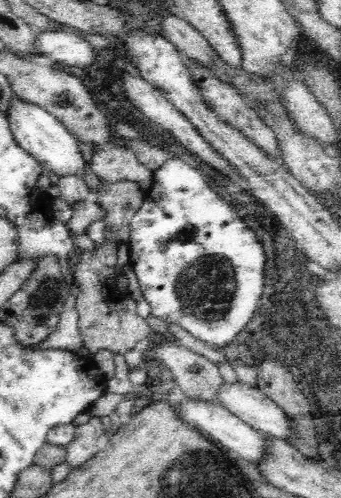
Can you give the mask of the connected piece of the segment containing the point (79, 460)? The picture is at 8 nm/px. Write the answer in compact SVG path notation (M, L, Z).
M92 417L82 424L76 426L75 438L70 446L66 447L66 466L71 472L80 470L84 464L90 462L103 447L103 437L105 434L101 418Z

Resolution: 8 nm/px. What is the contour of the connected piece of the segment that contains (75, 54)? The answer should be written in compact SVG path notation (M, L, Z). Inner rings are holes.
M34 28L32 48L62 67L86 67L94 62L93 47L82 37L58 29Z

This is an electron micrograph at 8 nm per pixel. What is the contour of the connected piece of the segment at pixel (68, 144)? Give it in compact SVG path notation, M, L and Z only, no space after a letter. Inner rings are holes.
M15 92L8 98L5 106L4 120L8 123L8 129L20 148L41 162L48 171L52 170L59 176L66 172L82 171L85 164L76 147L76 141L72 137L72 132L63 125L58 117L50 114L35 102L28 102L27 99L20 98Z

